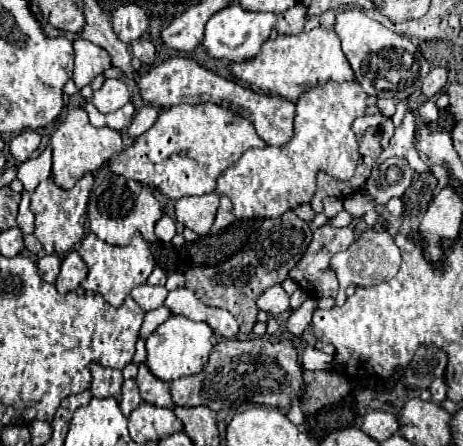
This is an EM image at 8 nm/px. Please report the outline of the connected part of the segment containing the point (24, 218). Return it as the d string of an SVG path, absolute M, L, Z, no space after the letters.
M24 191L22 201L20 201L20 211L18 211L18 227L22 229L24 235L34 231L34 213L30 211L30 195Z

